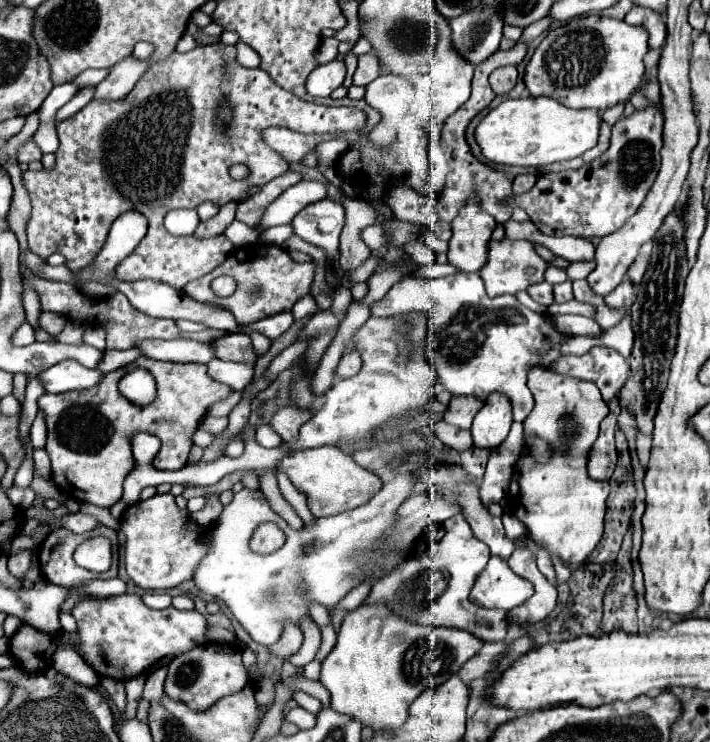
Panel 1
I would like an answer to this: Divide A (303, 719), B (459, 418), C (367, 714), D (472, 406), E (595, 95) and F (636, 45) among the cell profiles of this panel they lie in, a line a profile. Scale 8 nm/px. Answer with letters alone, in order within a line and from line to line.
A
B D
C
E F

